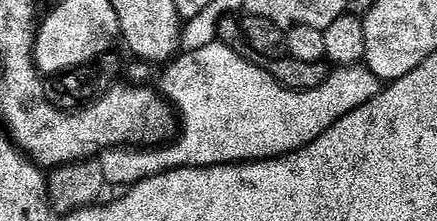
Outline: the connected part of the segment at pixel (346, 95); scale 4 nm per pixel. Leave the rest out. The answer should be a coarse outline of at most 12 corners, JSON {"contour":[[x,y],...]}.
{"contour":[[213,42],[167,65],[178,135],[100,153],[108,186],[288,156],[366,106],[355,66],[290,92]]}

